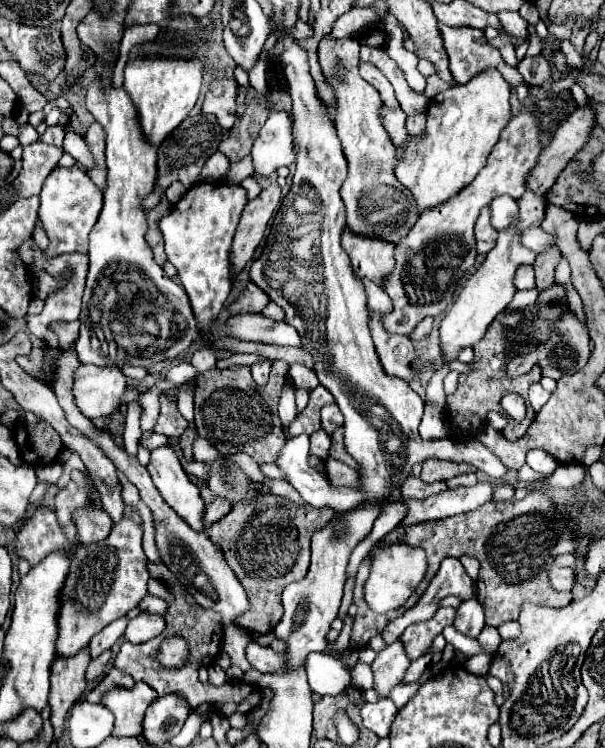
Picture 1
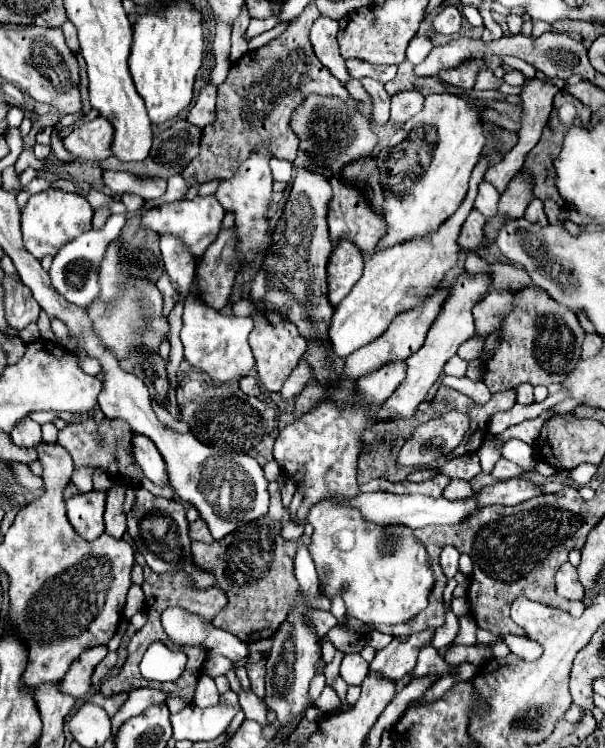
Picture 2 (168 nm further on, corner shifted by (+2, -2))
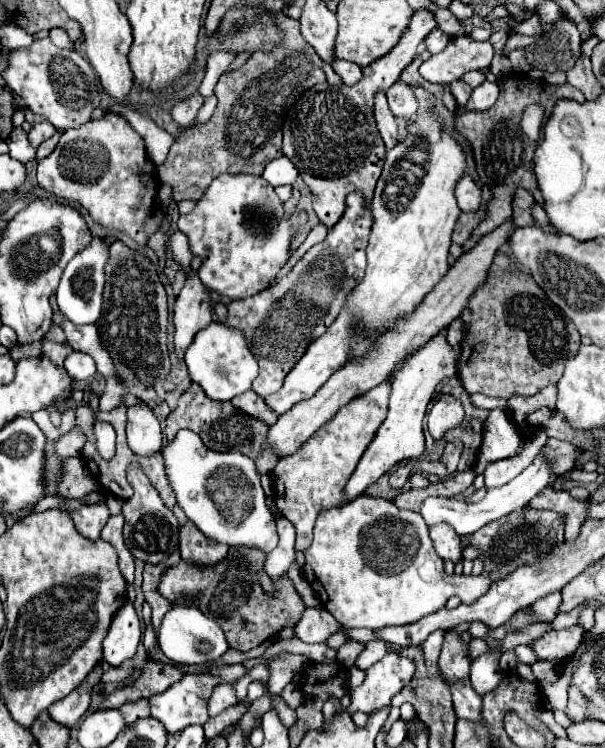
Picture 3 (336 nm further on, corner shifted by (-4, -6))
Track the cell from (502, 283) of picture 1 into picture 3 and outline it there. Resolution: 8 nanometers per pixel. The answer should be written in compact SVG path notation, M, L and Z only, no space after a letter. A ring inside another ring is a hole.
M442 331L442 337L432 337L418 353L410 357L410 361L406 361L406 365L402 365L398 377L392 383L388 415L378 427L372 443L364 451L356 471L346 483L346 491L344 491L346 501L352 501L358 495L362 495L368 485L376 483L378 477L390 471L396 463L420 459L424 455L426 447L424 447L422 421L426 415L426 405L432 401L436 385L442 379L456 375L456 361L458 361L458 347L450 347L450 343L446 341L446 331Z

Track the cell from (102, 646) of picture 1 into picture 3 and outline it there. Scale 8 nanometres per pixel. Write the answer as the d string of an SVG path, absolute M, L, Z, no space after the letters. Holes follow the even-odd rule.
M98 665L94 671L88 673L88 677L84 679L84 685L80 685L78 689L74 689L74 693L66 695L62 701L56 701L54 705L50 705L48 715L50 715L56 723L72 729L72 727L78 723L78 719L82 719L84 713L88 711L92 687L94 687L96 683L100 683L100 677L102 677L102 667Z

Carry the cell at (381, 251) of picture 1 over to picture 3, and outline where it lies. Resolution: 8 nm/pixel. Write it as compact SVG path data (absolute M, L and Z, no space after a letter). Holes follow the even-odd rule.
M422 9L422 13L414 13L414 17L410 19L406 31L402 33L398 45L394 45L394 49L390 49L390 53L386 53L378 61L362 67L362 79L358 83L340 85L340 87L332 87L326 81L318 83L318 85L306 89L300 95L300 99L288 109L284 125L282 125L282 135L284 135L282 137L282 153L284 153L284 157L288 157L294 163L300 177L312 191L312 207L314 207L320 223L324 223L326 227L332 227L334 221L338 221L338 217L342 217L342 213L346 209L346 203L344 203L346 193L362 191L366 201L370 203L370 197L374 193L374 185L380 177L384 155L386 155L384 141L382 141L382 137L376 129L376 121L374 121L374 95L378 91L386 91L400 77L402 69L414 59L416 47L422 43L426 33L430 33L434 27L436 27L436 21L434 21L434 17L430 17L430 13L426 13L426 9Z

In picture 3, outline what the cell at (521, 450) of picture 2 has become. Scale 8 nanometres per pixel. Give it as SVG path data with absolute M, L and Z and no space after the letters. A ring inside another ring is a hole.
M490 409L490 415L484 423L482 445L478 451L478 463L474 467L476 473L482 473L490 461L508 459L522 451L524 437L518 433L516 425L510 421L506 411Z

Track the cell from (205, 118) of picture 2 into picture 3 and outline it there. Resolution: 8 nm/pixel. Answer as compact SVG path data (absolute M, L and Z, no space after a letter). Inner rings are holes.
M198 93L196 95L190 95L188 99L184 99L184 101L178 101L174 107L172 107L172 119L174 119L174 123L178 123L178 125L182 125L182 127L188 127L192 121L194 121L194 117L196 117L196 113L198 113L198 109L202 107L202 97L198 97Z

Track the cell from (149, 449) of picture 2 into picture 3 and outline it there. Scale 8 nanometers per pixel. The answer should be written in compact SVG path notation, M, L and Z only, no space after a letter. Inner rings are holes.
M140 401L128 407L128 445L138 455L154 455L162 449L162 429L154 411Z

